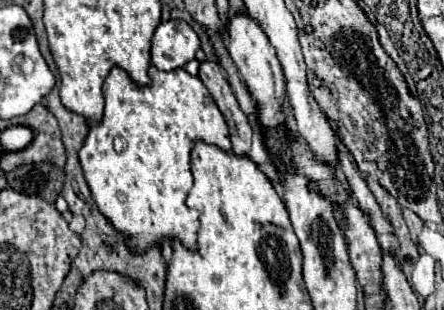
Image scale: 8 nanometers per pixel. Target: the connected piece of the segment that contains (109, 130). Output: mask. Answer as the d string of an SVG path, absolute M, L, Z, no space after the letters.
M150 67L150 87L138 87L122 69L114 69L104 81L104 99L106 109L98 125L94 125L86 137L86 143L80 151L80 165L86 177L86 183L92 191L92 199L98 205L100 213L112 223L112 227L124 237L126 247L132 253L144 255L152 247L162 247L166 241L180 241L188 251L196 251L198 239L198 213L186 207L186 195L192 187L190 171L190 153L198 141L216 145L218 149L230 153L230 135L218 105L214 103L210 91L198 77L188 75L184 69L158 71Z

